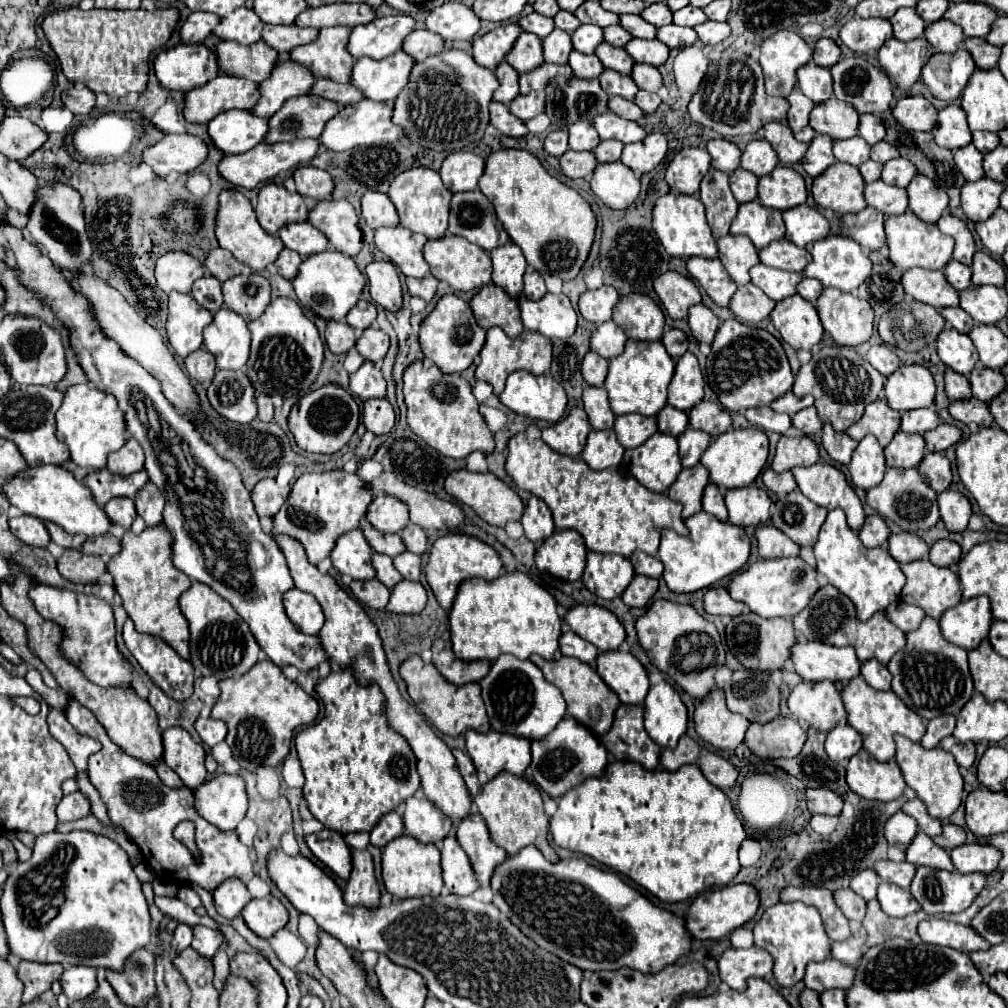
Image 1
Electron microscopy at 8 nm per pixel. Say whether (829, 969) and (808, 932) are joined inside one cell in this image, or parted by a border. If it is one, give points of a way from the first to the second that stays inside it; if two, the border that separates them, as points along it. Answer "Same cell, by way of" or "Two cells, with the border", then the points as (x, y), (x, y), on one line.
Two cells, with the border (803, 981), (806, 966), (810, 962), (821, 962), (827, 960), (830, 957)

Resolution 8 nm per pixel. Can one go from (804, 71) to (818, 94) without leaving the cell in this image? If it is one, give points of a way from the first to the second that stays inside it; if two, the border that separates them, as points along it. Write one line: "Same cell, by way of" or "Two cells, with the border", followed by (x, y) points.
Same cell, by way of (811, 82)

